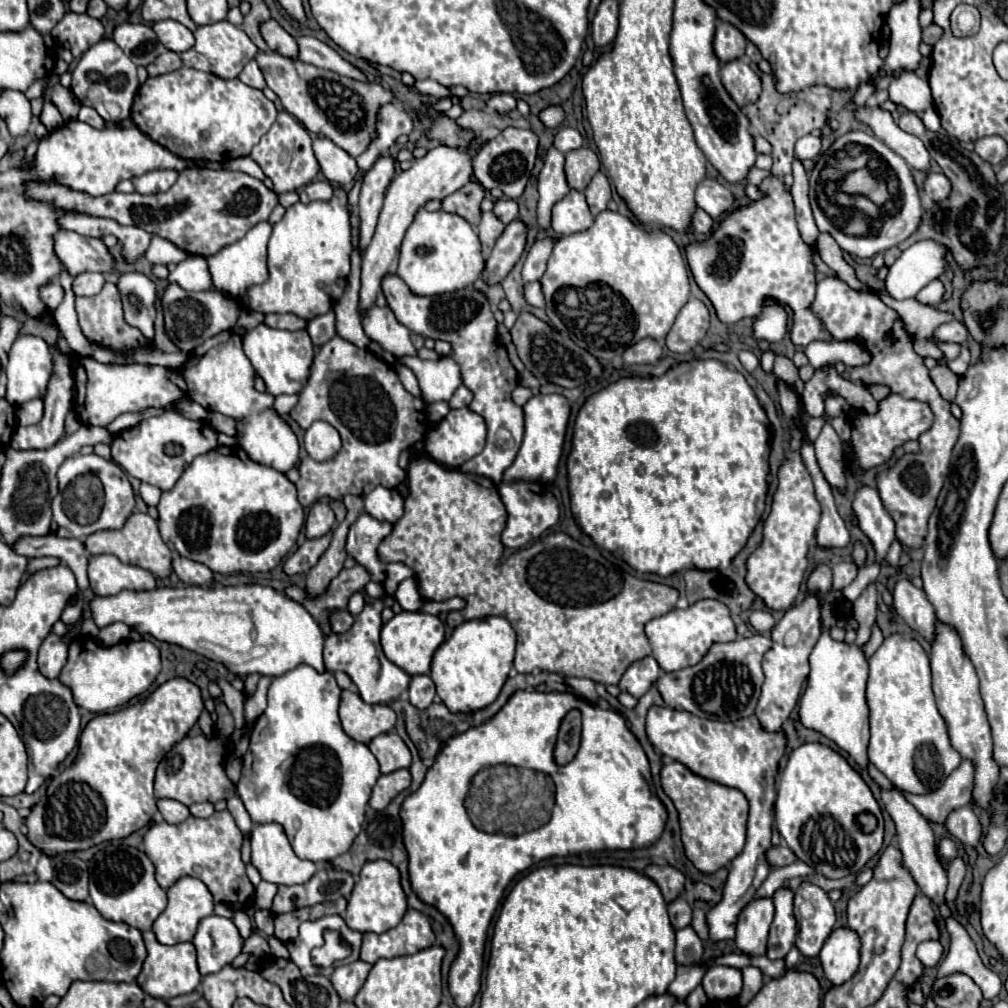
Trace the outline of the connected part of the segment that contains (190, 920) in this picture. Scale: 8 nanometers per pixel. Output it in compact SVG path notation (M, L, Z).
M180 877L168 889L168 907L154 921L152 931L156 933L156 939L164 945L176 945L176 943L182 943L182 941L192 941L200 919L204 919L212 913L214 913L214 897L208 891L208 887L196 877Z

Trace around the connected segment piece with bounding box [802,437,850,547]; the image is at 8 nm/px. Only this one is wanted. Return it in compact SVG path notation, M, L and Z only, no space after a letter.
M806 437L806 443L802 443L802 459L814 479L814 487L816 487L816 497L822 505L822 519L818 525L818 545L820 547L846 547L850 545L850 533L842 521L842 517L838 515L836 507L834 507L834 497L832 497L832 489L828 485L828 481L824 479L816 455L814 455L814 447Z

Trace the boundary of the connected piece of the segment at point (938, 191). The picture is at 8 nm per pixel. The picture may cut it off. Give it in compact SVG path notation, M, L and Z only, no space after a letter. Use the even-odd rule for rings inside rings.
M930 171L924 177L924 193L934 201L942 201L950 193L950 181L946 179L944 173L932 173Z

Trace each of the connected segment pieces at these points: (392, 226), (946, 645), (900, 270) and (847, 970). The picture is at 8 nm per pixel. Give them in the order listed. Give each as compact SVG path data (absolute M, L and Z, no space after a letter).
M476 135L470 141L470 149L462 151L458 147L450 147L444 143L436 143L424 157L416 159L414 165L408 171L402 171L400 175L396 175L386 191L386 199L384 199L384 207L380 211L378 217L378 225L376 225L376 233L370 241L370 245L364 251L364 261L362 261L362 289L360 289L360 311L364 311L366 307L370 307L376 299L376 295L380 293L380 279L386 273L396 273L398 267L398 255L400 255L400 245L402 239L406 235L406 229L410 227L410 223L414 221L416 213L434 199L444 199L448 195L452 195L454 191L458 191L460 187L464 187L470 177L474 175L472 169L472 159L476 155L476 151L480 147L484 147L486 139L482 135Z
M936 621L934 641L932 641L932 649L930 649L930 665L932 665L932 689L934 689L934 695L936 695L938 709L940 709L942 717L946 719L952 747L964 759L970 759L976 765L976 779L974 779L972 799L974 799L976 805L986 809L992 801L994 779L998 779L998 765L992 759L990 725L988 725L988 719L986 719L986 711L984 711L980 691L978 691L978 675L974 671L974 665L972 665L972 661L968 659L968 655L964 651L962 637L948 623Z
M918 241L912 247L908 247L888 269L884 281L888 295L898 301L916 297L916 293L926 283L930 283L944 271L946 251L946 247L934 241Z
M850 927L834 929L824 943L820 963L832 985L850 979L860 963L860 935Z

